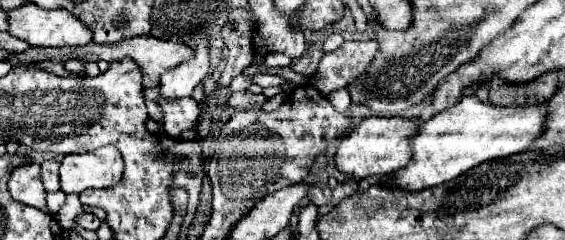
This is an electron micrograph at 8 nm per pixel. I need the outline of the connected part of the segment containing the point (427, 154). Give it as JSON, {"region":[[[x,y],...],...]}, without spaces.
{"region":[[[475,94],[461,96],[459,102],[449,106],[449,110],[443,110],[435,118],[423,122],[413,142],[413,162],[403,170],[397,170],[389,184],[405,190],[423,190],[445,184],[481,162],[523,152],[541,138],[547,122],[547,110],[549,102],[503,108],[479,100]]]}

